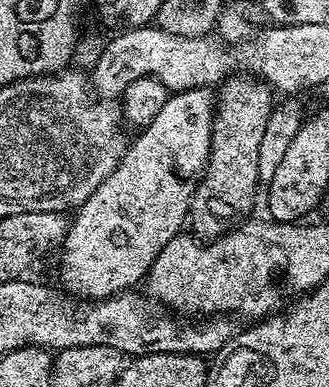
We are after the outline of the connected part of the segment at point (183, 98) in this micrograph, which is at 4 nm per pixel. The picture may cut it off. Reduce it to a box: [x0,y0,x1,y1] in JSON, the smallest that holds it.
[59,87,214,301]

